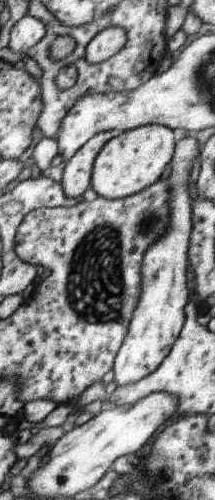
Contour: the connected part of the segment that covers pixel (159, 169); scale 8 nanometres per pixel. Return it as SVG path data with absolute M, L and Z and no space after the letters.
M158 124L143 125L115 135L95 157L91 187L109 200L137 194L162 178L171 163L179 133Z

